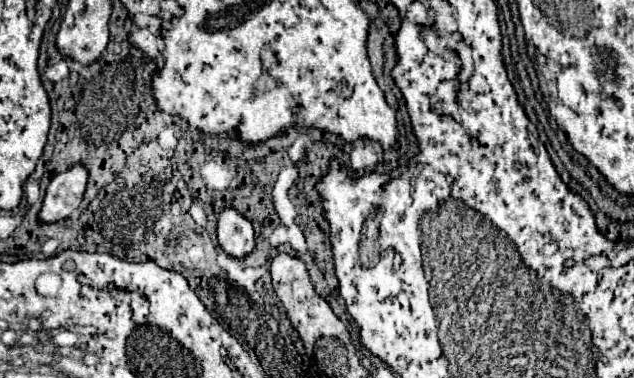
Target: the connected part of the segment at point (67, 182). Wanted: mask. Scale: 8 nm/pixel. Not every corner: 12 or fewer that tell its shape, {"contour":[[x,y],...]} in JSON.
{"contour":[[84,166],[56,174],[46,188],[38,222],[70,218],[82,202]]}

